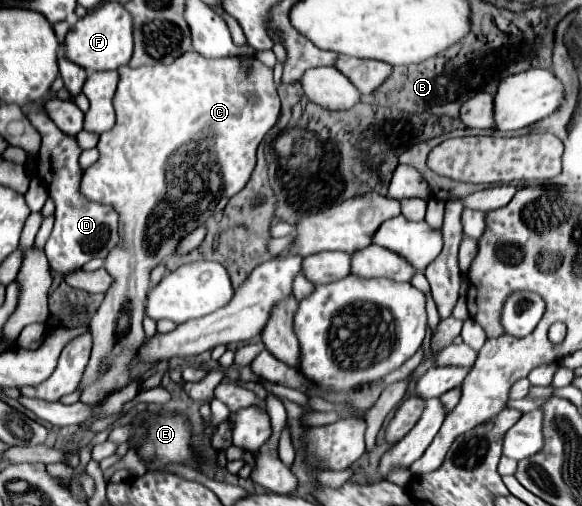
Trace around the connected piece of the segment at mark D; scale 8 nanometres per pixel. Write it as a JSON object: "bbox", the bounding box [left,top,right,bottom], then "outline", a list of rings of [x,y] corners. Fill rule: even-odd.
{"bbox":[21,103,119,275],"outline":[[[37,103],[21,107],[31,125],[41,133],[41,151],[39,151],[39,175],[47,183],[49,195],[55,201],[55,227],[45,243],[45,255],[49,259],[51,269],[59,271],[61,275],[73,269],[83,267],[93,257],[105,259],[107,253],[119,243],[117,235],[117,213],[111,205],[99,205],[95,201],[87,201],[79,193],[83,169],[79,167],[79,155],[81,149],[75,141],[75,137],[69,137],[61,133],[49,117],[41,111]]]}

